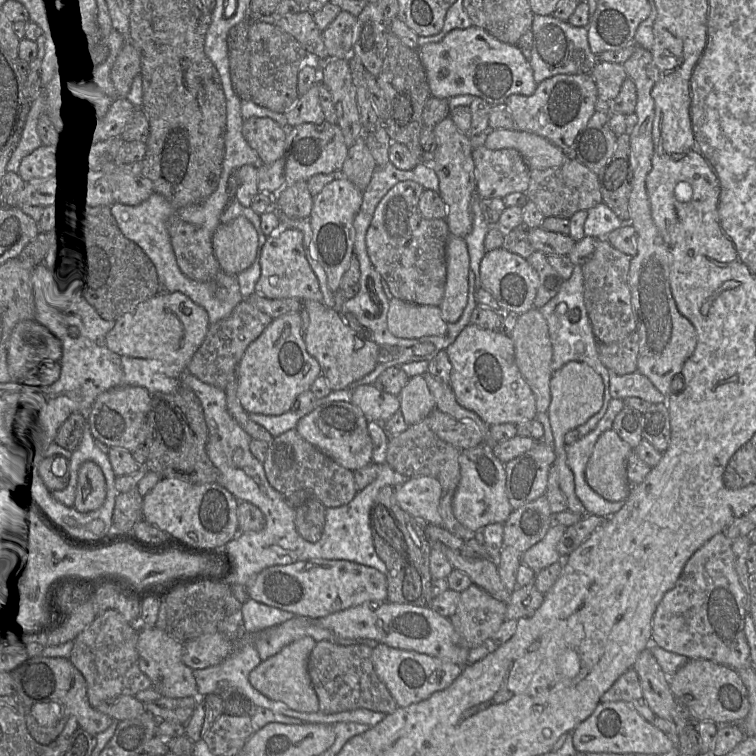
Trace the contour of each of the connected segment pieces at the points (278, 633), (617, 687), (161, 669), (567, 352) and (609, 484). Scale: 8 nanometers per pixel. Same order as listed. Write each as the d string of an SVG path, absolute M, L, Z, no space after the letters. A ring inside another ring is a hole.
M294 617L284 623L276 626L266 628L257 634L251 634L253 636L253 644L257 649L261 660L266 660L269 657L277 654L287 646L288 644L305 636L311 636L316 642L329 641L338 645L366 645L371 649L374 649L379 643L376 640L369 638L342 638L334 634L331 630L318 624L317 618L310 617Z
M633 668L621 674L600 698L600 702L617 701L631 705L646 721L653 724L656 715L643 697L638 674Z
M157 627L141 629L138 634L137 651L141 671L148 676L154 687L160 694L167 698L198 697L198 689L194 670L183 661L184 644L172 636L166 630Z
M574 265L574 270L571 277L564 280L558 294L538 310L546 320L548 326L549 338L553 350L551 362L552 371L555 372L559 370L569 361L580 361L593 368L603 380L604 399L601 409L576 429L579 436L582 438L592 431L604 416L612 396L610 394L609 370L599 359L597 351L599 342L593 333L592 325L584 303L583 273L581 265ZM573 309L579 309L581 312L580 319L576 323L571 323L569 320L569 312Z
M613 429L602 433L586 465L588 485L608 501L625 501L631 490L626 466L632 452Z

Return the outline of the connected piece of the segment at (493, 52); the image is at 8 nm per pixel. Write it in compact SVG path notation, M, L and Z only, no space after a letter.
M475 25L453 29L440 42L421 45L417 49L425 67L432 97L450 99L473 95L490 105L503 105L513 95L532 95L538 83L530 62L517 45L504 43Z

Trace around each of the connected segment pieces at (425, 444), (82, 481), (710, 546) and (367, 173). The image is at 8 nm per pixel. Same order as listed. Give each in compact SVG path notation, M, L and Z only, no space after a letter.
M427 417L417 424L408 426L405 431L389 437L386 463L407 479L419 476L429 476L437 479L442 488L438 506L442 518L442 527L458 538L469 540L475 538L475 532L460 524L452 511L452 499L460 480L460 453L461 450L437 437L430 429Z
M93 461L84 462L78 472L74 507L78 512L100 508L106 498L106 480L101 468Z
M720 532L691 555L674 587L664 594L653 615L651 644L733 669L754 667L744 625L744 590L734 567L731 540Z
M360 136L348 150L340 175L351 181L362 192L369 185L375 160L363 136Z

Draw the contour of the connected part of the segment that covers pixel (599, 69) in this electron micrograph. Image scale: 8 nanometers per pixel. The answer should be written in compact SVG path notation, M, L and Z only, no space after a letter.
M598 61L591 72L598 97L613 101L619 94L628 75L623 64Z

